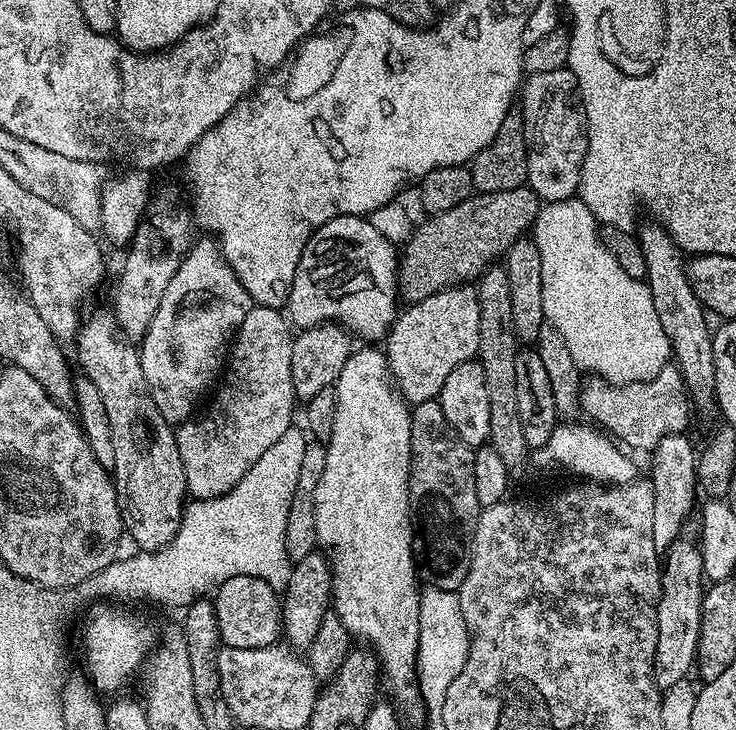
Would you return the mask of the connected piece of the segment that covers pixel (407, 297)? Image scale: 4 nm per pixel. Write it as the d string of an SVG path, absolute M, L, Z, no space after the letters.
M525 186L473 194L458 202L454 210L429 215L425 224L417 223L413 227L412 237L404 241L399 253L399 299L405 305L417 304L443 288L475 281L485 268L507 253L514 241L531 229L541 207L540 197Z

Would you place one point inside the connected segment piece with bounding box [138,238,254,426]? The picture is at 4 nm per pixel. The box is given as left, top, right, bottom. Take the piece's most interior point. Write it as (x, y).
(185, 348)

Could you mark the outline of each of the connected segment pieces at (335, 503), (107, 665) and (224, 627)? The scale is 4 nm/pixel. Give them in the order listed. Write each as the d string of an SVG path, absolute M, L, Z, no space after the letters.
M360 346L348 357L346 366L342 366L342 374L338 374L335 382L336 413L334 414L334 430L326 442L326 466L322 469L322 478L318 478L318 486L314 490L314 526L316 527L316 542L328 558L332 571L331 611L342 618L342 626L346 626L349 637L363 642L376 656L379 675L388 683L392 691L391 699L404 708L421 707L420 688L416 684L416 659L418 658L418 610L420 609L421 585L416 574L416 557L412 555L412 510L408 506L408 480L412 477L412 451L410 450L410 426L412 414L410 405L399 391L393 387L393 378L388 370L388 358L376 346Z
M97 603L91 609L92 617L84 624L84 660L88 663L86 675L92 681L92 687L100 694L126 687L128 676L134 675L136 671L137 675L141 671L154 644L151 630L138 617L128 616L126 609L111 608L108 604L111 603Z
M235 576L222 582L214 593L216 617L221 641L230 648L261 648L277 643L282 636L282 600L262 578Z

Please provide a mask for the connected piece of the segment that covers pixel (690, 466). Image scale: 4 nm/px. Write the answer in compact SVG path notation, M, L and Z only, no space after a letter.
M675 432L663 436L656 448L651 449L652 456L652 489L654 490L654 546L658 550L667 550L672 541L678 538L691 514L692 507L698 497L696 483L696 457L697 449L687 440L684 432Z

